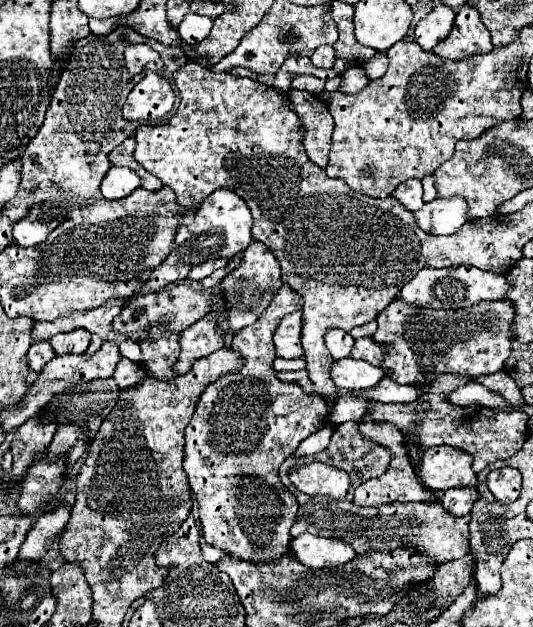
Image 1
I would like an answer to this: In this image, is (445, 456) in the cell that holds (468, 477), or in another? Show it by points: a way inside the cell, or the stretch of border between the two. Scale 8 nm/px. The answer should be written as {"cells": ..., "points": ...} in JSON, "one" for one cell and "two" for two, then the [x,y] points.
{"cells":"one","points":[[454,468]]}

